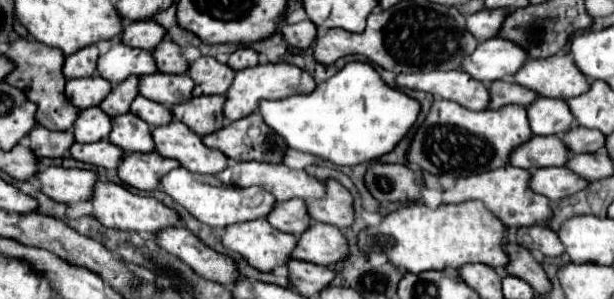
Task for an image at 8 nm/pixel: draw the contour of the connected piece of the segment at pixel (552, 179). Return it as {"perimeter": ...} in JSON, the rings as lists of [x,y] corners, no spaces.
{"perimeter":[[[538,168],[532,174],[530,186],[534,192],[548,196],[550,200],[562,200],[566,196],[572,196],[580,190],[584,190],[590,184],[590,180],[582,180],[576,172],[570,172],[570,168]]]}

